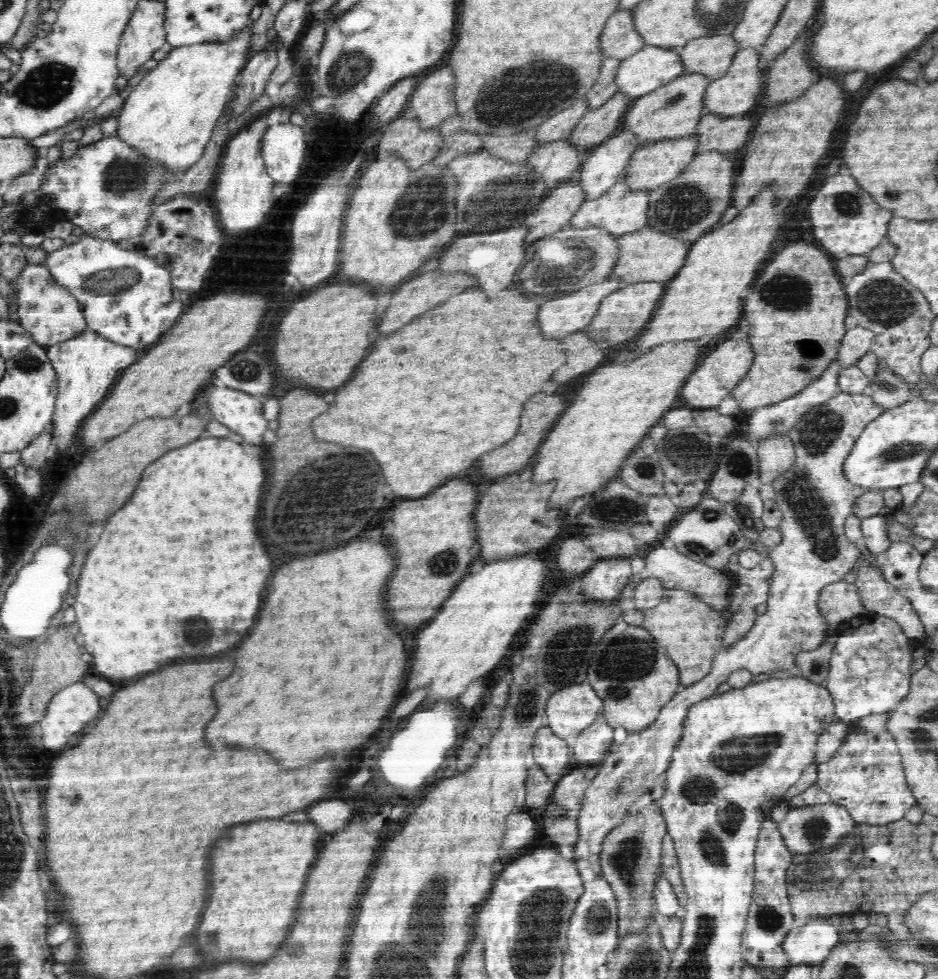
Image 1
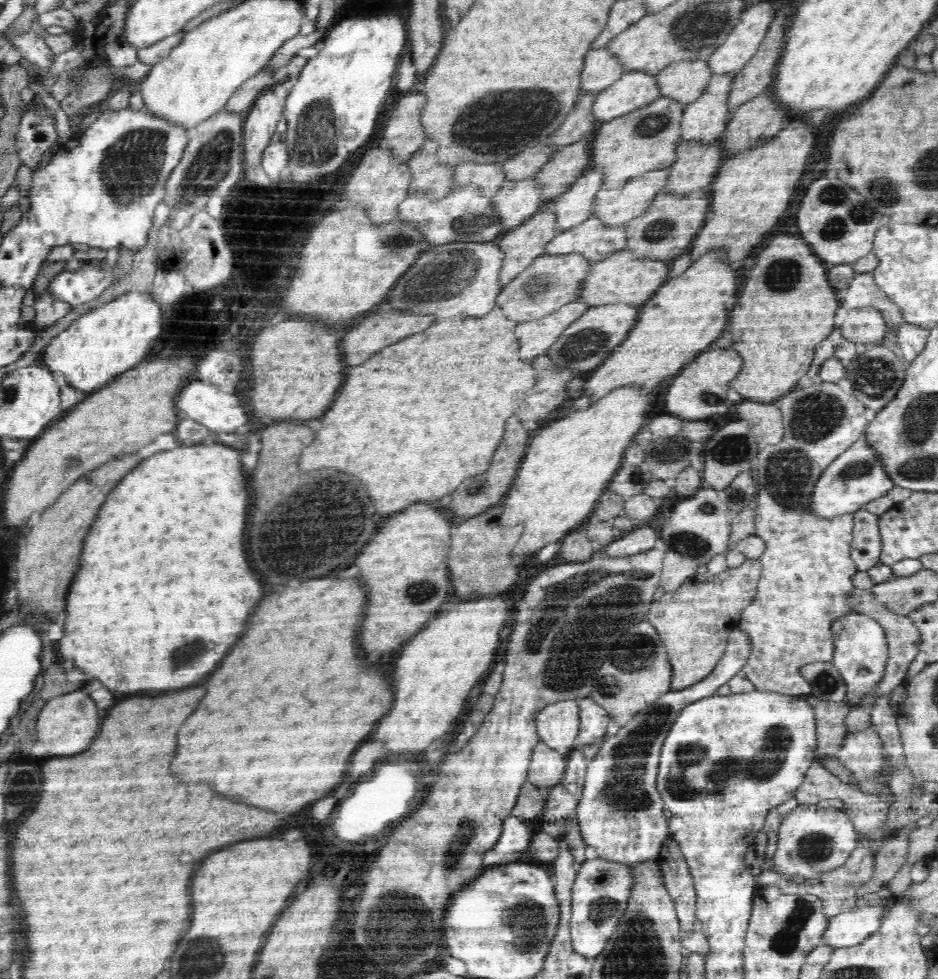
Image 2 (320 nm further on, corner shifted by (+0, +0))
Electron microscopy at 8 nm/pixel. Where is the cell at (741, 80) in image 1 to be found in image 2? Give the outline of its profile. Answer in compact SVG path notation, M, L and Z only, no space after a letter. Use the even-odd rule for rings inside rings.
M736 72L716 74L698 100L685 105L681 118L681 138L710 144L720 140L732 114L727 105Z

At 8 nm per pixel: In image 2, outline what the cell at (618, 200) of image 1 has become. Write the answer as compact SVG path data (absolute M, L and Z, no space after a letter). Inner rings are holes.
M595 216L564 230L546 246L545 254L577 252L591 264L606 260L611 253L626 249L626 224L606 226Z

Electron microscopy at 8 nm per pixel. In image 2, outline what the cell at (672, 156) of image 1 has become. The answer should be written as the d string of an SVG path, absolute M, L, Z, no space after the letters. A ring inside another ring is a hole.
M669 168L644 172L630 178L622 188L601 188L596 195L591 216L606 226L620 226L642 216L666 184Z

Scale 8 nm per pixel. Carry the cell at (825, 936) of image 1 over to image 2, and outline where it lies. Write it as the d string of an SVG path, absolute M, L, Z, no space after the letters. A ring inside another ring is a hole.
M891 898L883 905L859 905L830 918L822 944L836 949L860 944L878 932L887 911L894 904L895 899Z

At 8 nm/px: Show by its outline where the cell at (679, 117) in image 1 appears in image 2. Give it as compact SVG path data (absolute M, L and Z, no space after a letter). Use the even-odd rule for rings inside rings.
M660 96L650 104L632 110L624 116L598 124L591 135L591 168L603 170L603 188L622 188L630 178L644 172L669 168L681 138L681 118L685 105Z

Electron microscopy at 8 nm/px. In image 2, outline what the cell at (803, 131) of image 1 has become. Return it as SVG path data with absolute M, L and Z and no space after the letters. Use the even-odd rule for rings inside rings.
M792 122L770 142L725 159L710 184L712 206L704 228L698 232L692 244L690 260L696 262L700 256L718 248L726 251L728 262L744 260L788 210L796 182L804 174L814 142L816 138L808 124Z

